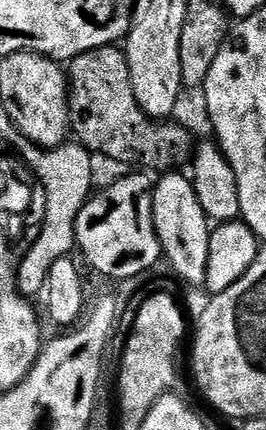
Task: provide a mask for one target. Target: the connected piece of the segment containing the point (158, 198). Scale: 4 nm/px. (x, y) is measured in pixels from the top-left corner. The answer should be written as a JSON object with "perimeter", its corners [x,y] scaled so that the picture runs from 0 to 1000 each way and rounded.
{"perimeter":[[[662,402],[605,405],[617,409],[590,426],[583,419],[568,437],[579,533],[613,600],[632,602],[658,626],[658,647],[752,663],[774,644],[797,528],[782,498],[744,467],[744,449],[729,440],[722,416],[703,405],[692,405],[695,409],[647,405]]]}

